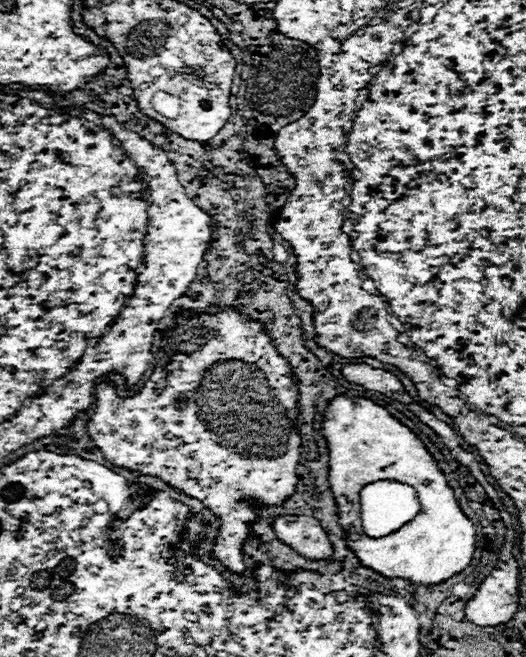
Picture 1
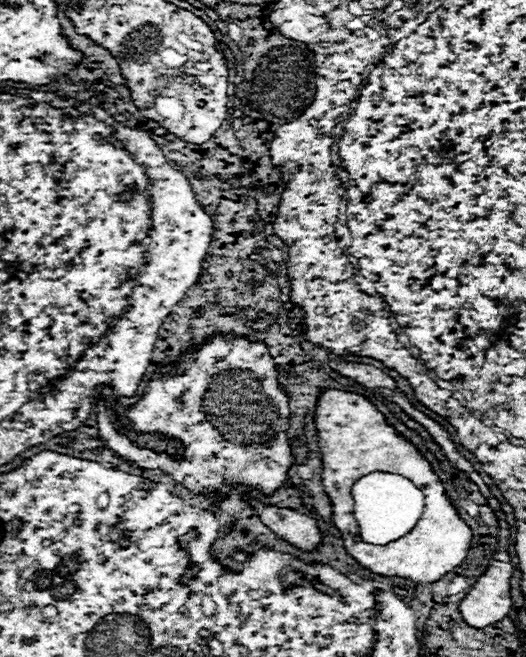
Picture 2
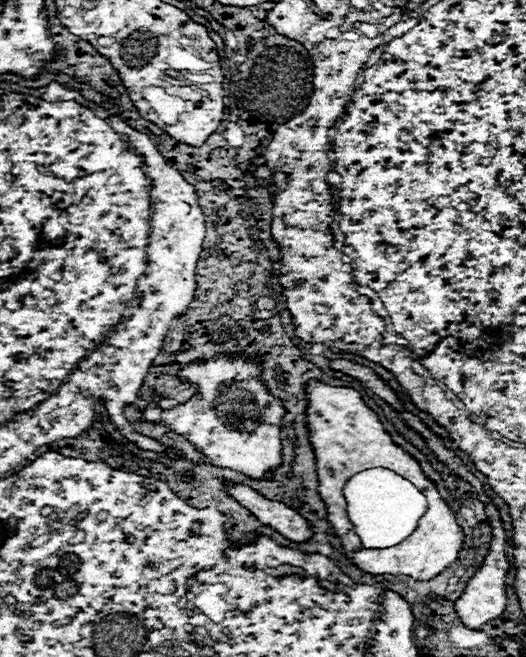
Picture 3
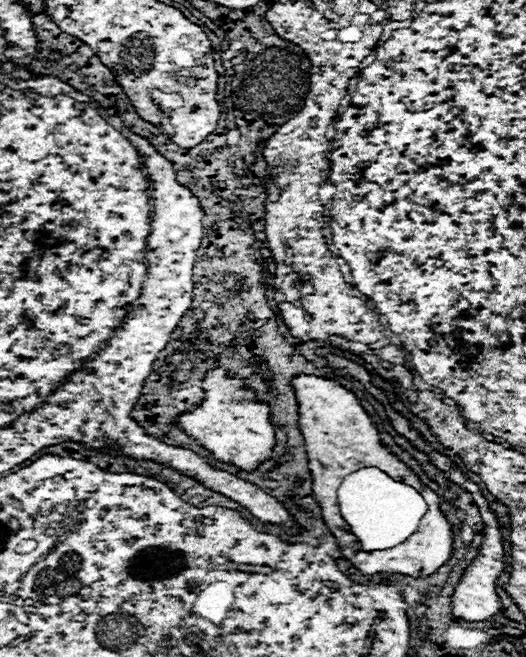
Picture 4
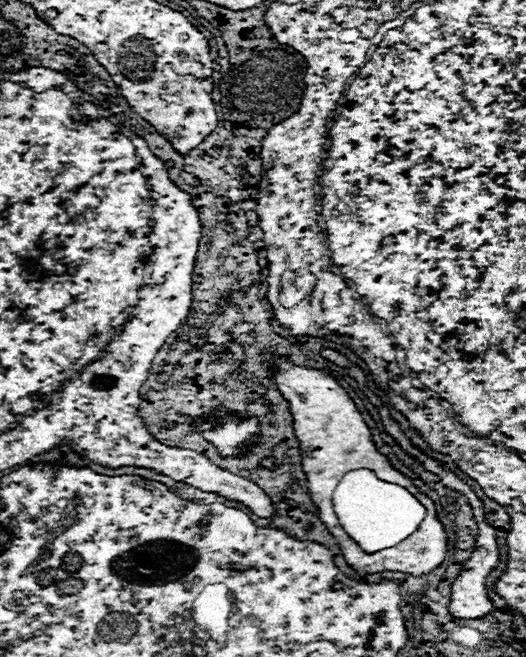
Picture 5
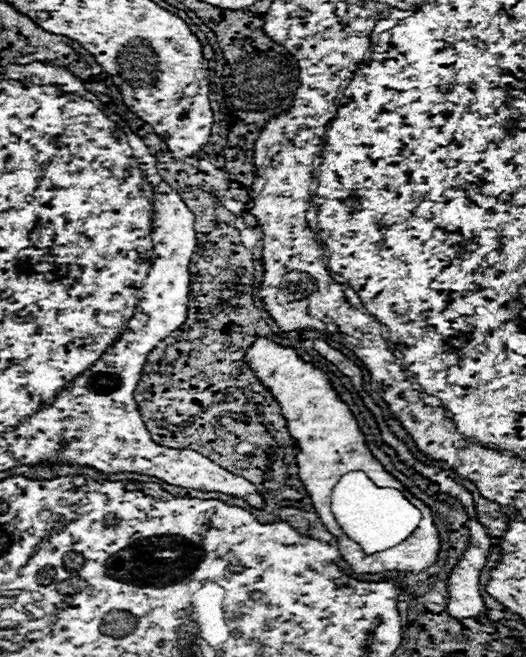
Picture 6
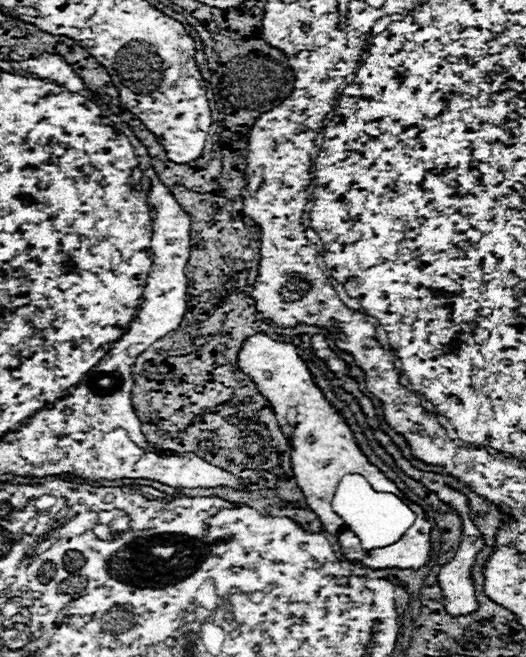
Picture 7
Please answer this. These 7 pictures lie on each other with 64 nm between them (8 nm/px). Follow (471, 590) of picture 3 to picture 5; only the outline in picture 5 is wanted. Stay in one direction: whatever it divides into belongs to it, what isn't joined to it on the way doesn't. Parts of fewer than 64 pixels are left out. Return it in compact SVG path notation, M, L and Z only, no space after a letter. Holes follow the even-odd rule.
M452 586L448 610L454 618L466 620L486 616L492 610L486 586Z

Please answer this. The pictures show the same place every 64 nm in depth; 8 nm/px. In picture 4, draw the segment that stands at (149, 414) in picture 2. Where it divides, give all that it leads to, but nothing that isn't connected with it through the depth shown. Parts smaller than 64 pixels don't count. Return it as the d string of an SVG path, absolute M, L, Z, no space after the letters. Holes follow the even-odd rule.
M210 370L204 378L206 400L194 412L186 412L178 416L178 426L194 436L204 448L224 462L232 462L238 468L254 470L260 462L264 462L274 446L274 430L268 420L268 406L256 402L254 390L244 390L242 380L232 380L224 376L224 370Z

